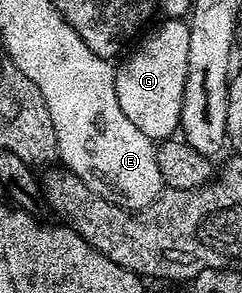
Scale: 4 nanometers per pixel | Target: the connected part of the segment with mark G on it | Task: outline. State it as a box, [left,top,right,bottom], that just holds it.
[115,19,190,142]

